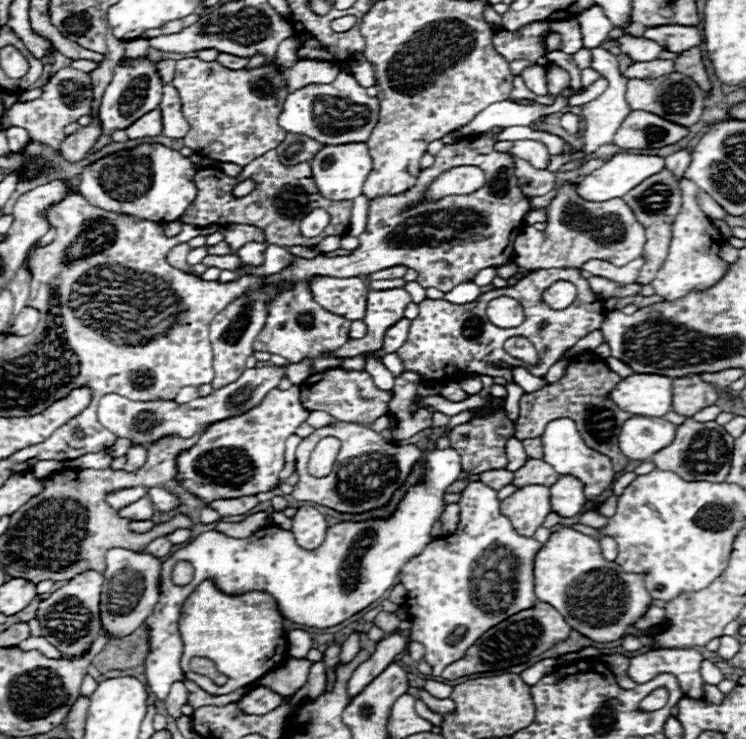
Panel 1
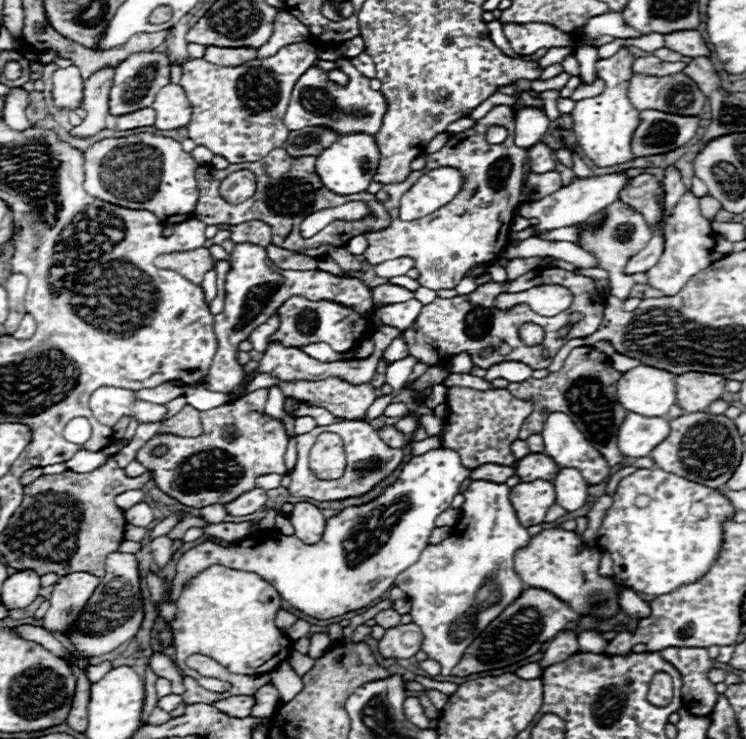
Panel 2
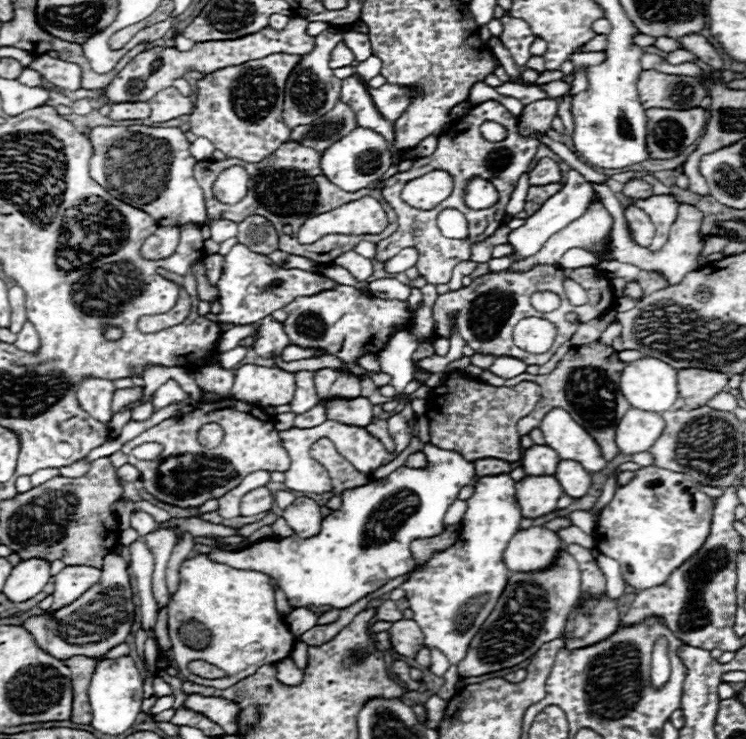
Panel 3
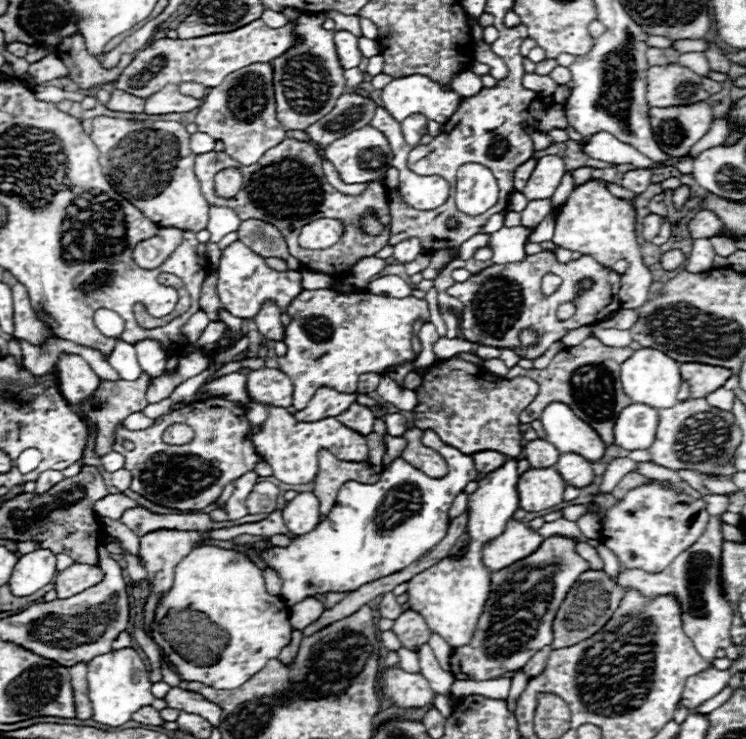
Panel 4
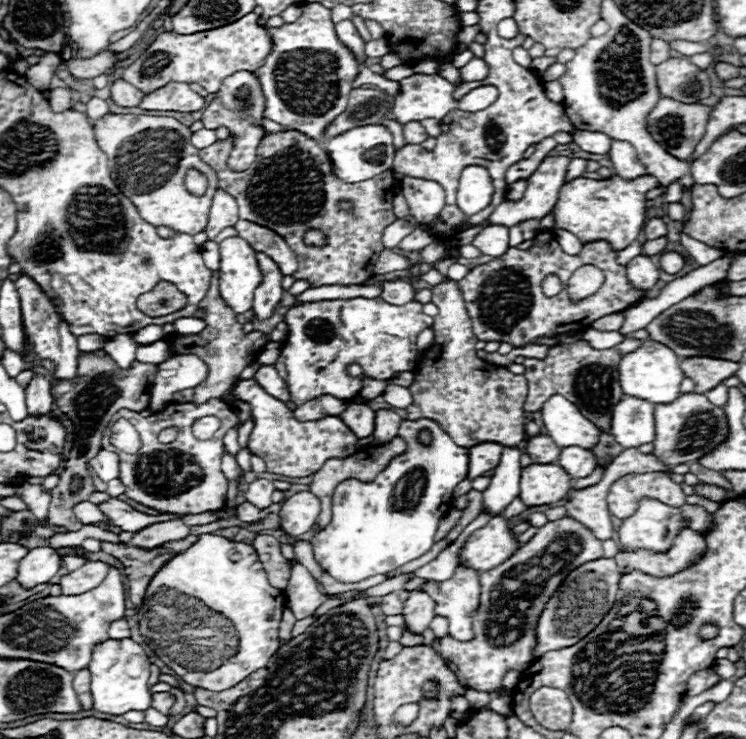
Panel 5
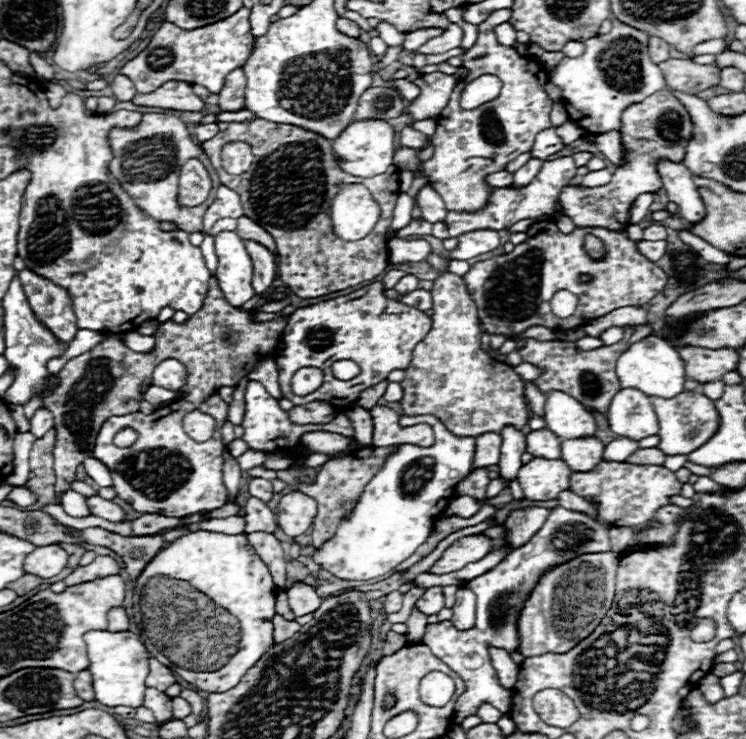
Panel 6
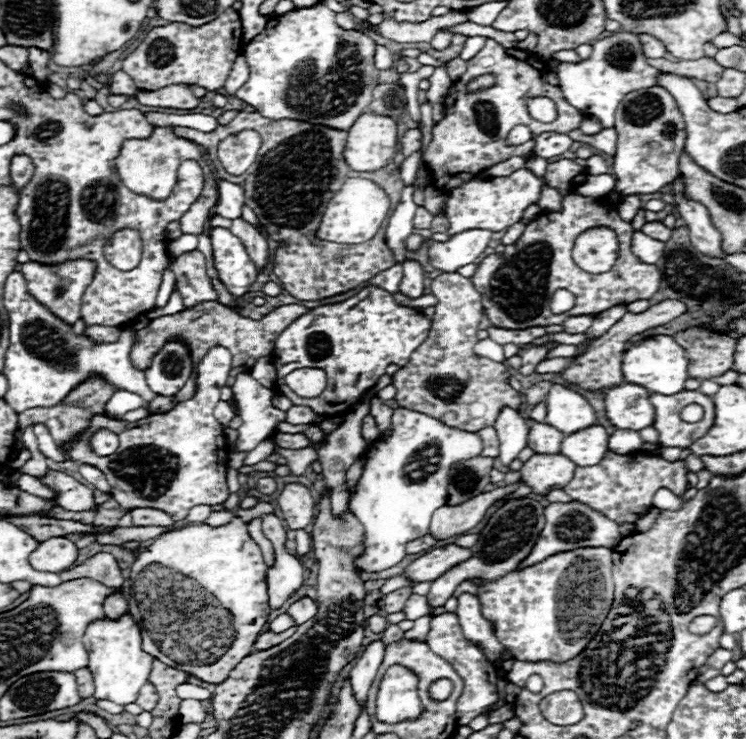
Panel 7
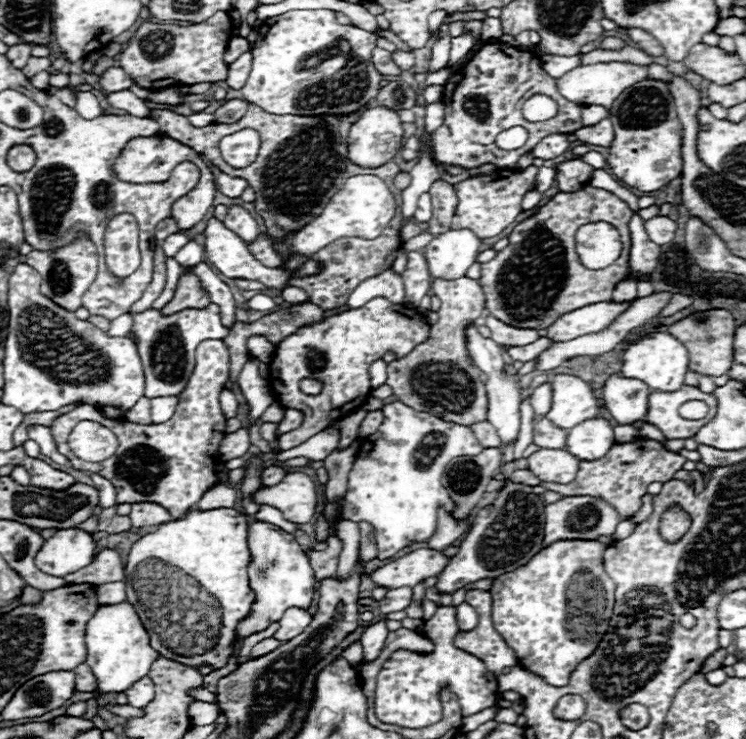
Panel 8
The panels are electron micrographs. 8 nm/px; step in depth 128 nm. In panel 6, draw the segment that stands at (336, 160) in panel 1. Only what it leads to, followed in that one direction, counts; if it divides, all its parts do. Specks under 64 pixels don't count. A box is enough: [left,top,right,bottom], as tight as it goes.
[332,120,394,178]

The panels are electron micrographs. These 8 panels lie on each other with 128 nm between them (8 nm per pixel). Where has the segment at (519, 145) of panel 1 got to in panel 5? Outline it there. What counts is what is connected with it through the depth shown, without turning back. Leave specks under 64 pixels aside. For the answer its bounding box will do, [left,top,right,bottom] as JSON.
[488,156,570,226]

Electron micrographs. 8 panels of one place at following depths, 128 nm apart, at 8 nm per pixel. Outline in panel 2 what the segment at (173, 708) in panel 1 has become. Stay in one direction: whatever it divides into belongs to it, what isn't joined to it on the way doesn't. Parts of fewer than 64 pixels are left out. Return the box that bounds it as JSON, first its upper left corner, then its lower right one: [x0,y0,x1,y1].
[150,652,186,694]

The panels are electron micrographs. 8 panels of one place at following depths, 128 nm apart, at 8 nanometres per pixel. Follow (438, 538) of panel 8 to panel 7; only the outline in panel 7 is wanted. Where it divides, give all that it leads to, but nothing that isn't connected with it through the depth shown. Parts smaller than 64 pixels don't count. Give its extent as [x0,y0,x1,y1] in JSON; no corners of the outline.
[430,482,522,540]

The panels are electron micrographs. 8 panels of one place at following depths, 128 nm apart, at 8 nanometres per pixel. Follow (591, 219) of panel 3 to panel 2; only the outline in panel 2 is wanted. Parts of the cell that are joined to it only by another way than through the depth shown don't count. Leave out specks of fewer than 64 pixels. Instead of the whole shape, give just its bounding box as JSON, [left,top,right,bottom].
[506,258,540,280]

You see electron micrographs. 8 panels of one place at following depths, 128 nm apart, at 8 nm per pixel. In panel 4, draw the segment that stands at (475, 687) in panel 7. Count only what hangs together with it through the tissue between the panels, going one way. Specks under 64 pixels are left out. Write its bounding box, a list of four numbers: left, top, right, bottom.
[450,536,588,680]

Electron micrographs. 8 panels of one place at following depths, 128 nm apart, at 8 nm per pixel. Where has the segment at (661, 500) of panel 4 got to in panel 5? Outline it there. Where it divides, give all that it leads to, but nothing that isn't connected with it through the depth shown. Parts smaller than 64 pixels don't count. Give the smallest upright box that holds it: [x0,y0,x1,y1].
[618,498,688,554]

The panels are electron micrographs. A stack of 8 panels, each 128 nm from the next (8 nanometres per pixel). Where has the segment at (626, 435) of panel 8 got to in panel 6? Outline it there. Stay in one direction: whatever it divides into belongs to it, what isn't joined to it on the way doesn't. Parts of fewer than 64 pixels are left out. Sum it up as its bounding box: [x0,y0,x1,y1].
[604,438,638,462]

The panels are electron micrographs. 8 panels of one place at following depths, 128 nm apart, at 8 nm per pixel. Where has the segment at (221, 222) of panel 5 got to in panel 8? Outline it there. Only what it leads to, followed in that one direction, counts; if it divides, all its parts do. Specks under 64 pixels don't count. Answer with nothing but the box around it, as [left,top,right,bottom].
[216,172,248,198]

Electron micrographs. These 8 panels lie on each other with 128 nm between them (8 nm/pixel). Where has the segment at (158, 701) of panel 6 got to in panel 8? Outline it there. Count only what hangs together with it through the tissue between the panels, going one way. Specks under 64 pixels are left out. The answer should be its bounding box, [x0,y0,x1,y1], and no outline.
[126,676,154,708]

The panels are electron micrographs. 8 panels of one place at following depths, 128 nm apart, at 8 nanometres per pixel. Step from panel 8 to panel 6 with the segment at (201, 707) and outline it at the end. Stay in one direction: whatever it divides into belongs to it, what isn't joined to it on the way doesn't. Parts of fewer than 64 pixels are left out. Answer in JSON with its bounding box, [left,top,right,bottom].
[172,698,190,720]

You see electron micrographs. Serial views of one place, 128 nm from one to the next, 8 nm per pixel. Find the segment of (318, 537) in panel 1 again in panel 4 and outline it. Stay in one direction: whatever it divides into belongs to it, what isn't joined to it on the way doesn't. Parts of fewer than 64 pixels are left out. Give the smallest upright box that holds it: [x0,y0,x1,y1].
[282,492,320,536]

